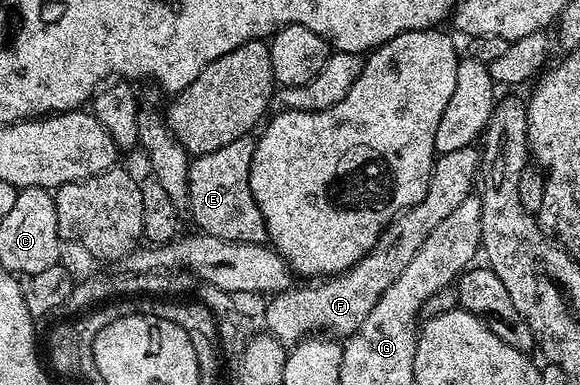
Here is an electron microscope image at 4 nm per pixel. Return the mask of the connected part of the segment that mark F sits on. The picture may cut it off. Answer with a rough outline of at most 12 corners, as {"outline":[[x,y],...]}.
{"outline":[[476,148],[440,154],[427,195],[366,257],[272,294],[282,343],[356,333],[427,235],[474,192]]}

